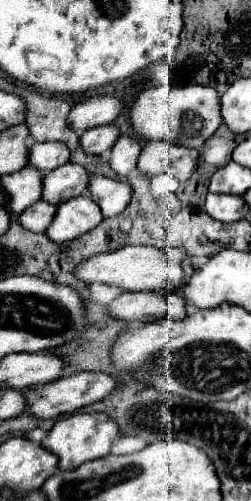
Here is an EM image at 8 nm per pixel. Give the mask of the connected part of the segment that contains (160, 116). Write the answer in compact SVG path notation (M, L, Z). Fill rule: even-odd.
M162 84L140 92L130 108L130 124L140 140L164 140L174 146L198 150L222 124L220 98L210 86L190 84L176 88L170 84Z

